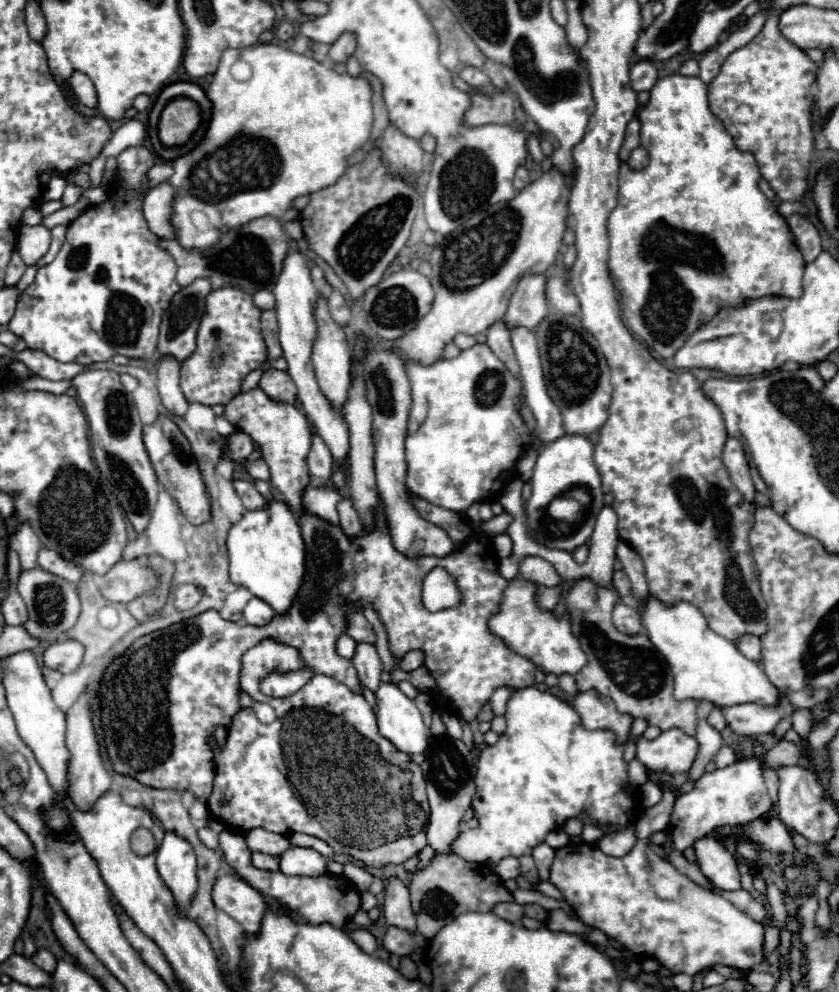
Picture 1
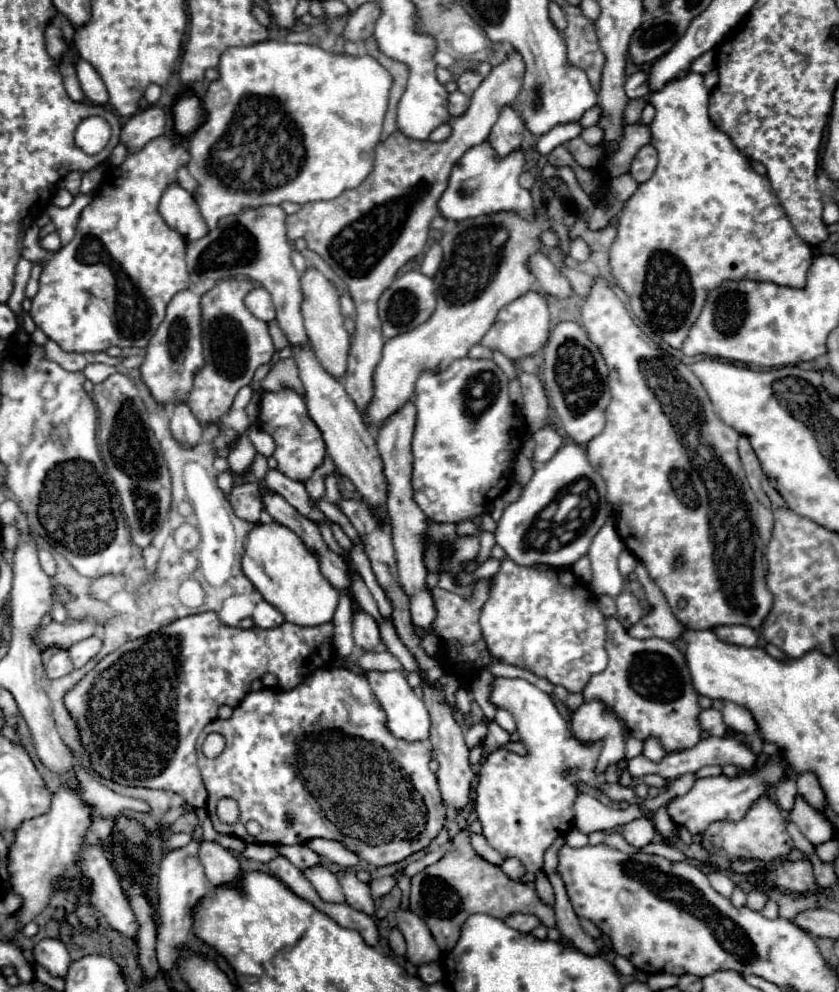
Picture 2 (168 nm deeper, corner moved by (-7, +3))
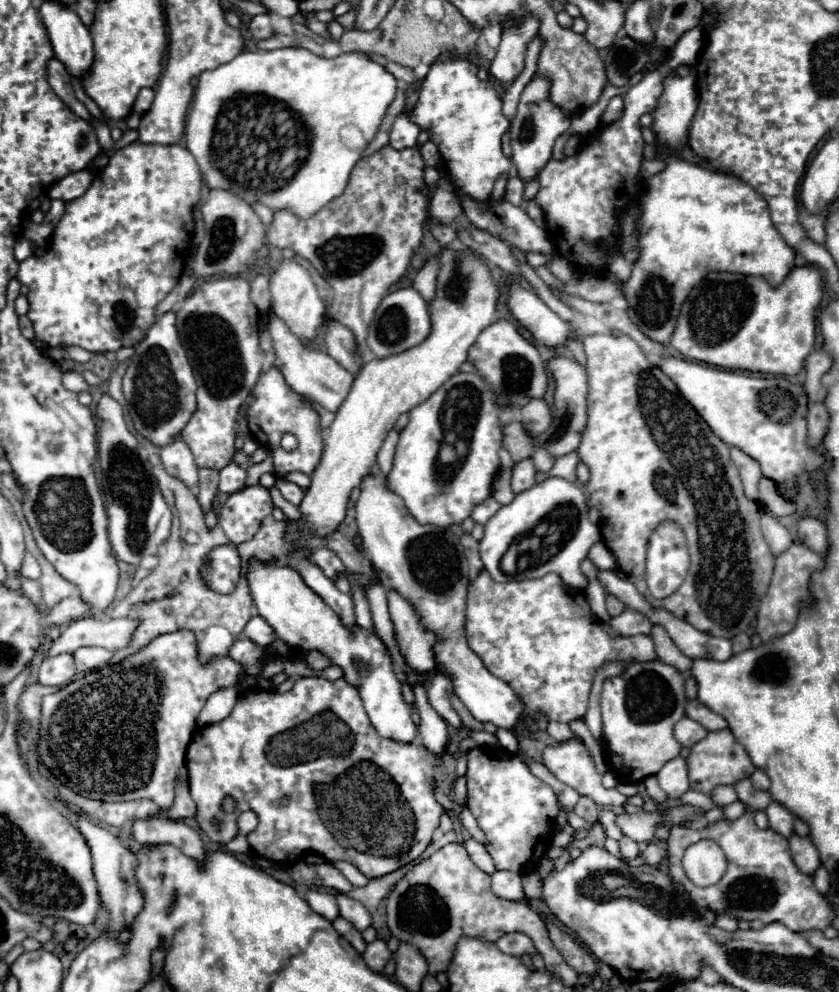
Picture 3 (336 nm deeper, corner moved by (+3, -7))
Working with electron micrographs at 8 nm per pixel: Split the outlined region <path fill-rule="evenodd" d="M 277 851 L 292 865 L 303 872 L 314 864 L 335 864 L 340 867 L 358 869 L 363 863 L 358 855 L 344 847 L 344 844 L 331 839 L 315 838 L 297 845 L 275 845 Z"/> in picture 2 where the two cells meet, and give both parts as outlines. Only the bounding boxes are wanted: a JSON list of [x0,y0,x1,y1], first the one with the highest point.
[[305,838,363,869],[275,844,325,872]]

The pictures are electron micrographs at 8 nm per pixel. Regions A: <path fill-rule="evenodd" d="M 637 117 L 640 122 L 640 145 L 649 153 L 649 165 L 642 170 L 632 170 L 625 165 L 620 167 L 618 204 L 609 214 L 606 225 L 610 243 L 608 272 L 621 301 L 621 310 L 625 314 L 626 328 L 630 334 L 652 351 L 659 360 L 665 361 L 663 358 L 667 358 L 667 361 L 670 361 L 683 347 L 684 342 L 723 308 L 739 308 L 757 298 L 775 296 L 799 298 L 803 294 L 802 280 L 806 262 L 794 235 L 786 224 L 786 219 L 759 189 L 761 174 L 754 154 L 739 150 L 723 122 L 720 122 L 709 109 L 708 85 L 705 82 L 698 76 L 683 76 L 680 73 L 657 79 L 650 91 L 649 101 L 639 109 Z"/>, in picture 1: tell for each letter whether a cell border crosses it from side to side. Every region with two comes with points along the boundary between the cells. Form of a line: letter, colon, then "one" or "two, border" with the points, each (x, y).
A: one

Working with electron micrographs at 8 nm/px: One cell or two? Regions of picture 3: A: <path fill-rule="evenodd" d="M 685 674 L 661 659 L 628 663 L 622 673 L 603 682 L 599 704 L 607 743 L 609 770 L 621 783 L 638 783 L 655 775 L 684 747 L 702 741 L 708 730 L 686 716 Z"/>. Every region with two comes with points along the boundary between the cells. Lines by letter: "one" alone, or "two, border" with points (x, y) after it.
A: two, border (684, 717), (673, 727), (673, 736), (682, 746)

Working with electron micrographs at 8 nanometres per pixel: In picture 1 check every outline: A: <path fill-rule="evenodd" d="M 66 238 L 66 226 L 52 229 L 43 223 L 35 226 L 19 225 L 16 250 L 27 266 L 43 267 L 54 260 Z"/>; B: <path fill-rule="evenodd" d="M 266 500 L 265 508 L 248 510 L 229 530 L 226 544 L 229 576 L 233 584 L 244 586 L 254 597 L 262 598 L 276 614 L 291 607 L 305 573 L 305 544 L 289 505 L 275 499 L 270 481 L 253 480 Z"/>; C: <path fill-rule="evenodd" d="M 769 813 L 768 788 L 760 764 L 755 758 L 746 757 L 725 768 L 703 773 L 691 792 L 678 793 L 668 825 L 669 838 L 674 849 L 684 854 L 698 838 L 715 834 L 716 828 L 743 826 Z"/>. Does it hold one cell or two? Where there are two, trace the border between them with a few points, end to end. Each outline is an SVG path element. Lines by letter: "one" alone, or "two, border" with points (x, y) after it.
A: two, border (51, 229), (49, 247), (36, 262), (36, 265)
B: one
C: one

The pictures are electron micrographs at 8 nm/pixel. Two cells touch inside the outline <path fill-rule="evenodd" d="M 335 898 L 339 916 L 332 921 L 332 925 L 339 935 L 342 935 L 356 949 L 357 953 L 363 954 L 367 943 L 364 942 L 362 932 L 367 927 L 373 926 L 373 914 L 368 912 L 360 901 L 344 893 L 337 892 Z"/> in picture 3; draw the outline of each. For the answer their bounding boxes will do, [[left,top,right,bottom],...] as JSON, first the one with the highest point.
[[335,892,373,932],[332,916,367,953]]

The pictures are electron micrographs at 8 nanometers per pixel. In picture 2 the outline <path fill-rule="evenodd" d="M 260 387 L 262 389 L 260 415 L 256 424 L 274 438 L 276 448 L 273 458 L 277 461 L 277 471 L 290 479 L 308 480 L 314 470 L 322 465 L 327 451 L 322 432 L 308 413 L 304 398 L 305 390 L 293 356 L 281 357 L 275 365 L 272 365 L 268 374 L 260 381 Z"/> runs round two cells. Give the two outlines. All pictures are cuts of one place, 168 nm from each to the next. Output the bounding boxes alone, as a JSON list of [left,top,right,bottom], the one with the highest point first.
[[260,356,305,396],[256,387,327,480]]

